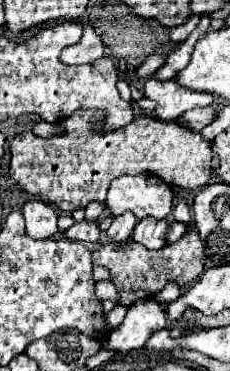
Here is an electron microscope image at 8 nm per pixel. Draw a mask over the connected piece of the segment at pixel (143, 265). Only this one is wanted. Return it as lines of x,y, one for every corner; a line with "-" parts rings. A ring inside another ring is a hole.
194,228
187,230
178,241
168,243
159,250
147,249
135,241
131,241
129,245
105,243
101,249
93,251
91,259
95,265
103,265
111,271
111,281
119,289
121,303
125,303
129,307
137,299
145,299
147,295
155,295
171,279
177,281
179,287
183,287
187,281
193,281
203,271
203,263
207,259
204,245
198,239
198,233

